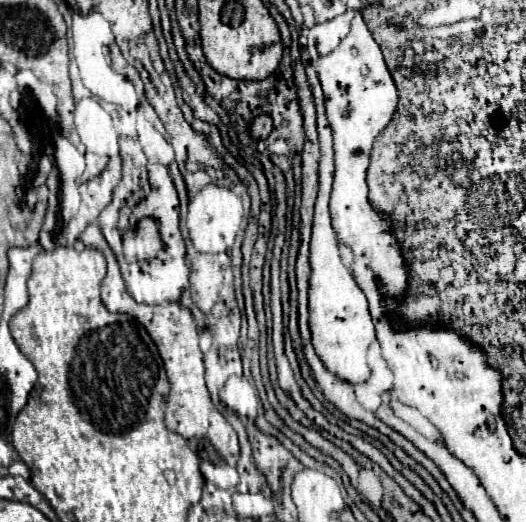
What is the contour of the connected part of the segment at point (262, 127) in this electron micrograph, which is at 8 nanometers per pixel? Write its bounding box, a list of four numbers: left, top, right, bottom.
[250,114,273,138]

